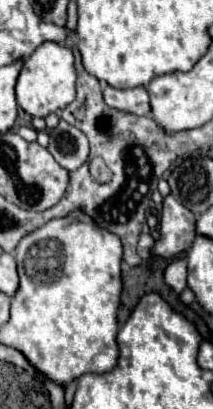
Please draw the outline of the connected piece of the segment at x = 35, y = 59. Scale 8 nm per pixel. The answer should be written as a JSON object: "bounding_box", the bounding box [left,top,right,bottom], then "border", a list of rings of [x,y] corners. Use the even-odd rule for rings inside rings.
{"bounding_box":[16,42,76,118],"border":[[[44,42],[24,60],[24,66],[16,82],[16,102],[32,118],[46,118],[48,114],[66,108],[74,100],[74,84],[76,70],[72,50],[56,42]]]}

